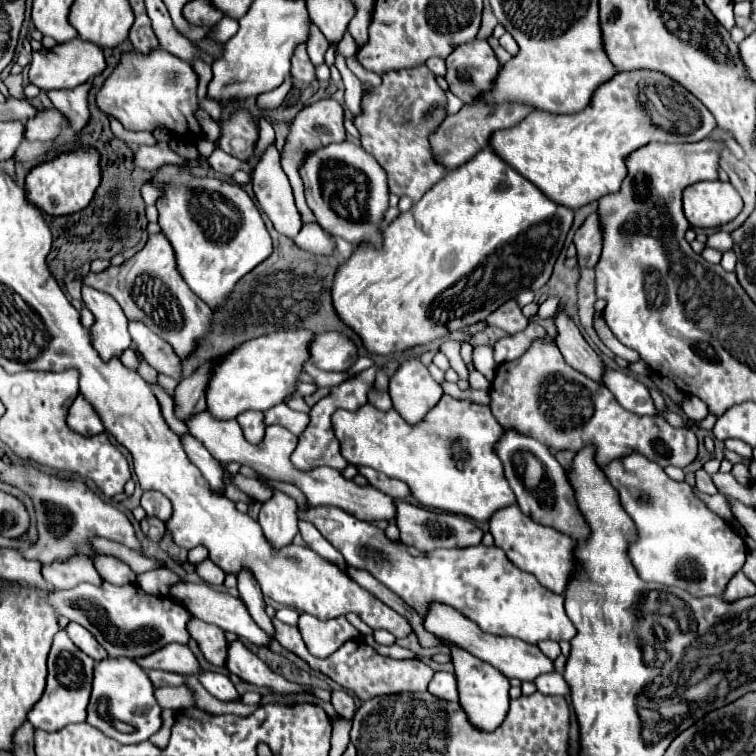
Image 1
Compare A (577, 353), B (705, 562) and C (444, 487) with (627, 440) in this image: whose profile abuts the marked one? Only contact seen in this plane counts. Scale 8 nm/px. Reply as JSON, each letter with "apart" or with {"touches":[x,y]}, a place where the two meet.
{"A":{"touches":[574,367]},"B":{"touches":[639,453]},"C":{"touches":[495,418]}}

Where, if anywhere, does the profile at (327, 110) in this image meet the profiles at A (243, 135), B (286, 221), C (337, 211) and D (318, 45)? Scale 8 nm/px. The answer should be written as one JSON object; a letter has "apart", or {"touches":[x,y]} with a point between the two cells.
{"A":"apart","B":{"touches":[291,188]},"C":{"touches":[301,178]},"D":"apart"}

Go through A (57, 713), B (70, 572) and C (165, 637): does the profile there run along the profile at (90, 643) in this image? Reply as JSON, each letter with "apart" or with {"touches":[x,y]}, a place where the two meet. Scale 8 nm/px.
{"A":{"touches":[78,647]},"B":"apart","C":{"touches":[91,635]}}

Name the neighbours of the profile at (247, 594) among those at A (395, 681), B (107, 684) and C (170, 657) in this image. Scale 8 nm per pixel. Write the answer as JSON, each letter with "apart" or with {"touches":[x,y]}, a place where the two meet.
{"A":{"touches":[273,627]},"B":"apart","C":"apart"}

